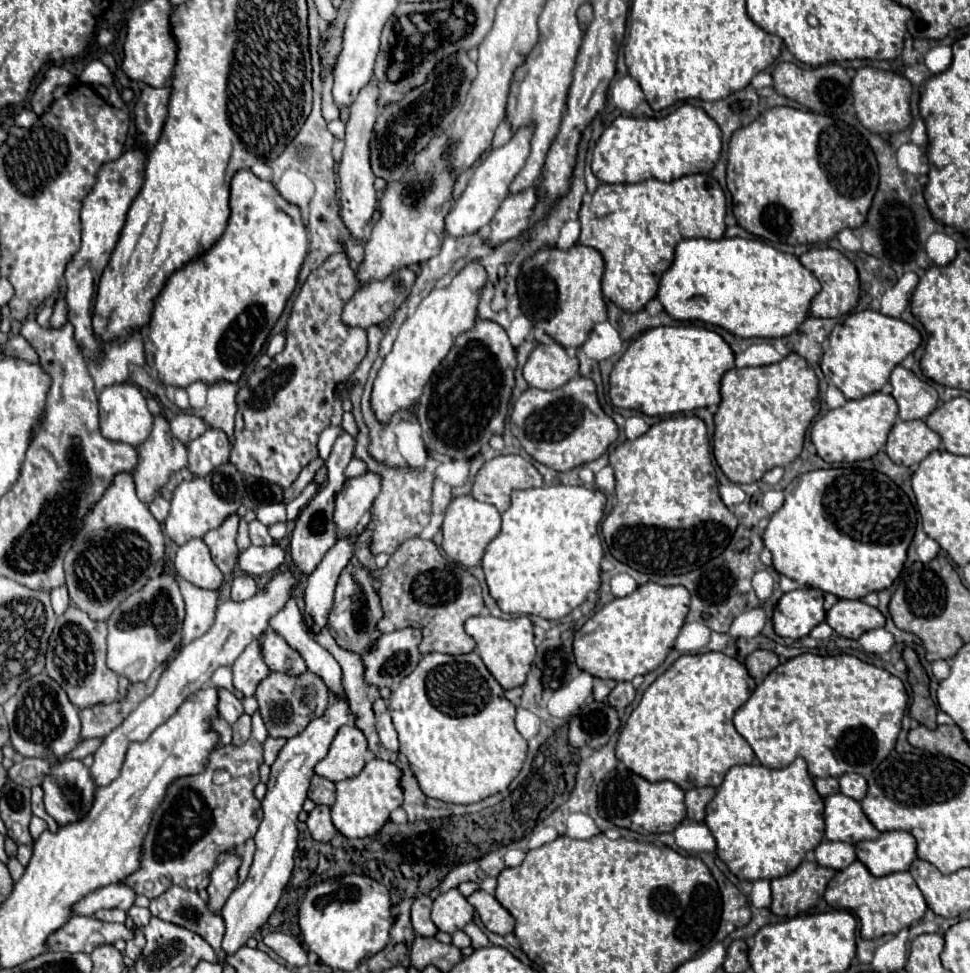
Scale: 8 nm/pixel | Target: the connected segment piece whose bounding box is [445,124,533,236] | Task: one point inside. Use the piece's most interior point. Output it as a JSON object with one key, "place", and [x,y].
{"place":[489,186]}

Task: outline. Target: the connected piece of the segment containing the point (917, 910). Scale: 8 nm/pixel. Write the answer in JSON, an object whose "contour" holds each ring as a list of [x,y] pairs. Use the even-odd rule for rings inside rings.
{"contour":[[[855,860],[851,866],[835,874],[835,878],[829,882],[829,888],[825,892],[825,900],[833,908],[851,910],[853,914],[857,914],[861,922],[863,938],[879,938],[885,934],[897,934],[899,930],[909,928],[913,922],[917,922],[927,910],[925,898],[909,872],[895,872],[895,874],[877,878],[859,860]]]}

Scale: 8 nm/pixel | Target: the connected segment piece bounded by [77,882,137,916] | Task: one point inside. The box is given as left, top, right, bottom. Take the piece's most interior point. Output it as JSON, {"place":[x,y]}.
{"place":[121,896]}

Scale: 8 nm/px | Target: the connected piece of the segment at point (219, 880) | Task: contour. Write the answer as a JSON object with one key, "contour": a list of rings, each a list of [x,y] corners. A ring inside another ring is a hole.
{"contour":[[[233,850],[227,852],[225,858],[211,870],[211,882],[207,886],[207,894],[209,894],[209,910],[211,912],[219,912],[225,904],[225,900],[229,898],[229,894],[237,888],[237,870],[241,866],[241,856]]]}

